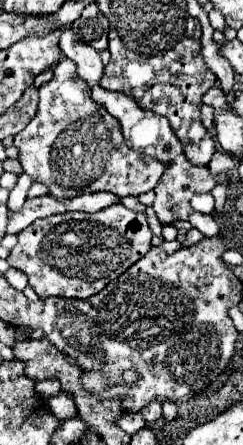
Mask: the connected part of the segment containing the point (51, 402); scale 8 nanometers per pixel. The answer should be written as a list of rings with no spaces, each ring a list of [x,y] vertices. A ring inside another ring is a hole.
[[[58,393],[58,395],[50,397],[50,399],[48,399],[48,409],[50,409],[50,413],[52,413],[56,419],[60,419],[60,421],[72,419],[72,415],[78,413],[78,411],[76,411],[76,405],[72,403],[72,397],[70,397],[70,395],[64,395],[64,393]]]

